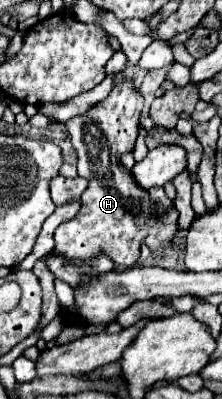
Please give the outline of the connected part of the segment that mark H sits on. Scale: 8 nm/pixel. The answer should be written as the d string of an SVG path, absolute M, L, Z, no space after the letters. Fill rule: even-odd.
M123 78L113 86L105 100L93 104L85 114L65 122L77 154L77 172L89 180L89 186L81 194L79 214L55 230L55 252L61 252L71 260L87 260L103 250L117 262L137 260L141 256L141 244L147 244L157 254L161 254L165 246L171 246L177 234L177 210L171 208L165 216L155 216L151 212L153 202L149 200L149 194L133 184L131 170L119 160L135 146L141 108L141 92L129 78Z

